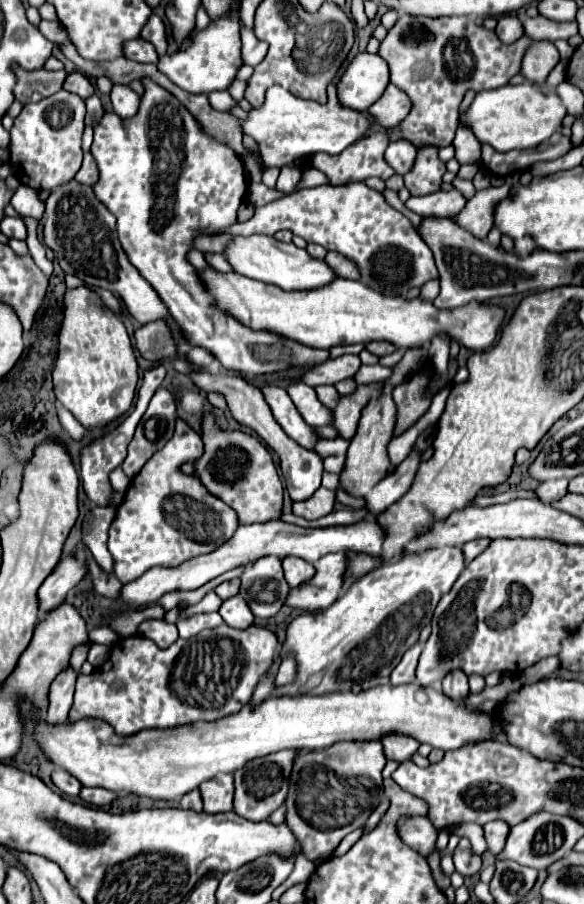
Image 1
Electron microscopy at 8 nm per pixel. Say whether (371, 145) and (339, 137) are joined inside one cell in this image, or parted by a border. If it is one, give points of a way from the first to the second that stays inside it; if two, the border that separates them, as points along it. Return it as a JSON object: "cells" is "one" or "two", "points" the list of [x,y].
{"cells":"two","points":[[310,157],[315,155],[315,153],[321,152],[334,156],[339,155],[347,147],[353,146],[357,141],[364,139],[371,133]]}

